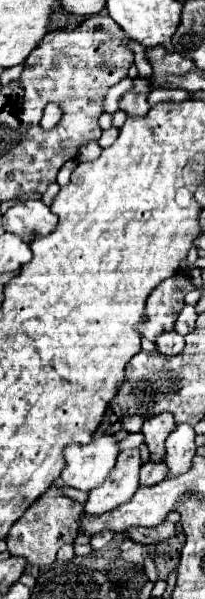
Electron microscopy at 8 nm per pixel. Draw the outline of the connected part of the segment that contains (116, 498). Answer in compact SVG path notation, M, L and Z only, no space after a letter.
M137 448L119 452L117 462L107 480L89 492L89 500L83 506L83 514L101 516L129 502L139 488L139 470L141 458Z

